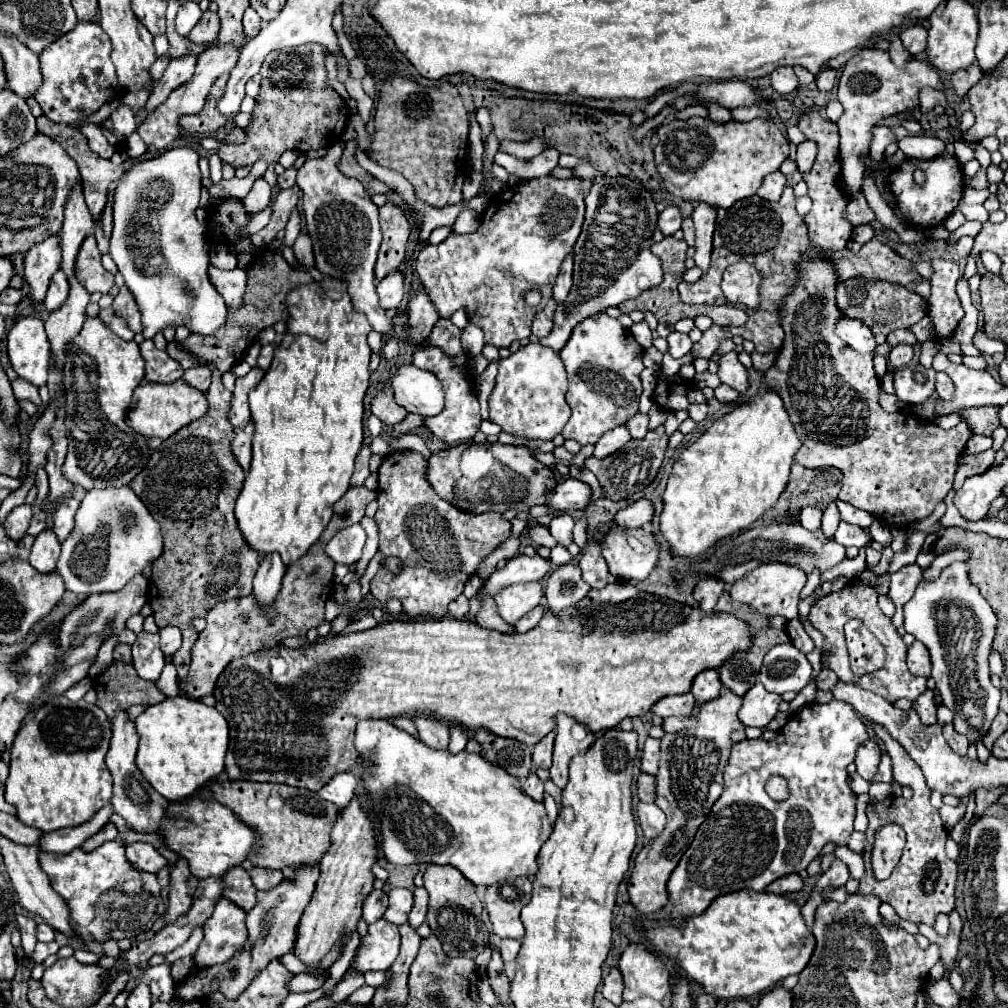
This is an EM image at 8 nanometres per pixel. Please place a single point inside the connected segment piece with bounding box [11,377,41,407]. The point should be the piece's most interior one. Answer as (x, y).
(23, 389)

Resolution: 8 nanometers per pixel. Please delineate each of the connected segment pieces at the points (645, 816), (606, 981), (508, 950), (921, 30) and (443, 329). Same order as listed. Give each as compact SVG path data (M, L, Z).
M639 803L635 809L635 815L639 819L645 839L649 839L649 841L655 839L667 825L665 813L655 803Z
M611 967L611 969L605 973L605 977L603 977L601 995L603 995L605 999L609 999L611 1003L621 1005L621 1003L623 1003L621 993L623 993L623 979L621 979L621 973L617 971L617 967Z
M503 939L499 945L499 953L505 963L513 963L517 959L519 949L521 949L521 941L517 941L517 939Z
M911 25L911 27L905 27L903 33L901 33L901 41L903 41L903 47L913 55L921 55L927 47L927 29L923 25Z
M441 319L435 323L435 327L429 335L429 341L431 341L431 345L441 347L447 355L455 355L459 365L461 365L465 361L465 351L463 351L461 341L459 341L461 333L463 333L463 329L455 327L449 319Z

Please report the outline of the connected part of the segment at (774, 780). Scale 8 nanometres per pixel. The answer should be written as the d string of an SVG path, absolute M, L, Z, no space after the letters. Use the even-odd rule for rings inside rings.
M771 777L771 781L767 781L767 793L775 799L775 801L783 801L787 799L787 783L781 777Z

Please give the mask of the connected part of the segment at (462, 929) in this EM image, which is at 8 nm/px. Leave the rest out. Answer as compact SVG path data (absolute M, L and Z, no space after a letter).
M427 865L423 879L425 879L425 889L429 891L427 923L437 935L437 939L443 943L443 951L449 957L475 959L479 953L485 951L491 937L489 919L487 919L483 901L477 897L475 887L471 885L471 881L463 877L463 873L459 873L451 865L445 865L445 867Z

